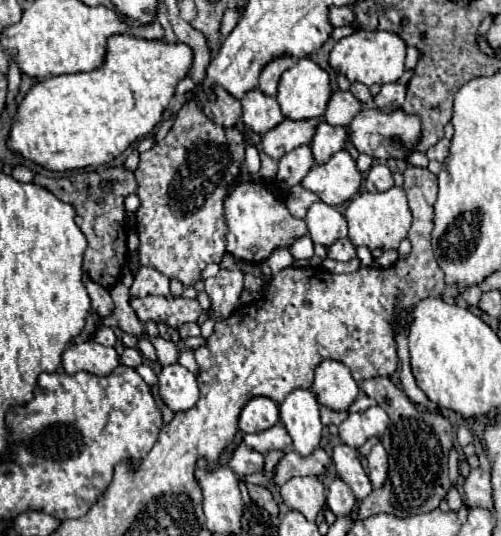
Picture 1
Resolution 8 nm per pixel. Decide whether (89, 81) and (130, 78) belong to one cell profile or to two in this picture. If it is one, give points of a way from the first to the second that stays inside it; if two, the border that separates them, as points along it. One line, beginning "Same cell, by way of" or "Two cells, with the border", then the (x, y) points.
Same cell, by way of (101, 85), (129, 78)

